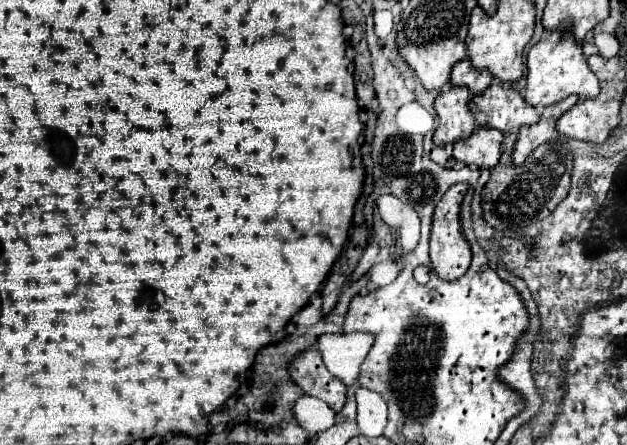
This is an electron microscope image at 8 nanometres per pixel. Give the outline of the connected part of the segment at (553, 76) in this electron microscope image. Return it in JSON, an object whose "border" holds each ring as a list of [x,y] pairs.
{"border":[[[561,31],[545,33],[543,39],[531,47],[527,55],[527,87],[525,87],[525,101],[537,109],[557,103],[569,95],[595,97],[599,93],[599,79],[587,65],[587,57],[583,55],[581,43],[573,43],[569,35],[561,35]]]}

